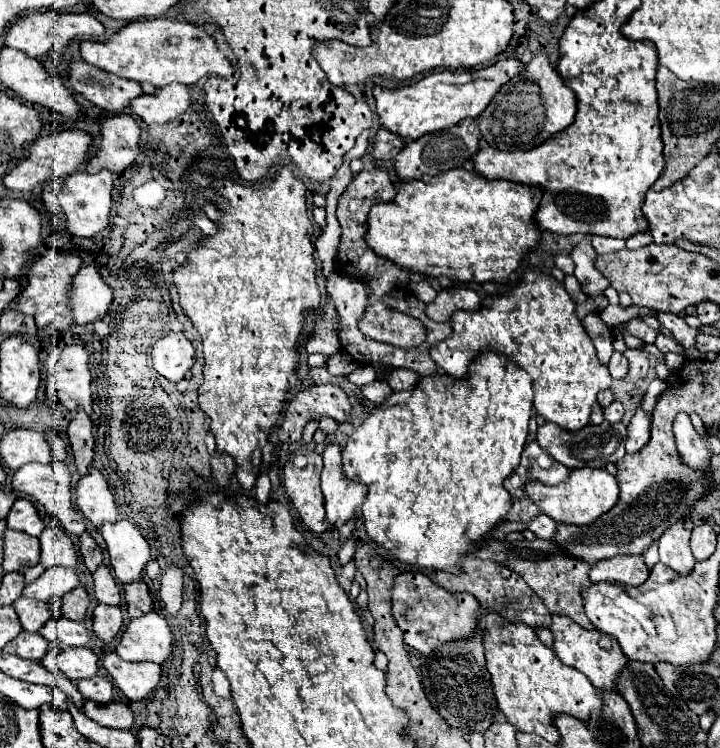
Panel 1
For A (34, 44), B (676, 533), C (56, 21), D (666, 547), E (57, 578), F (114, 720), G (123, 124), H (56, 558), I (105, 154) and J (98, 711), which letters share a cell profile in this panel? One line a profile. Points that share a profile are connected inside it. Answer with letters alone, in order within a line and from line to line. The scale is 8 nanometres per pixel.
A C
B D
E
F J
G I
H

